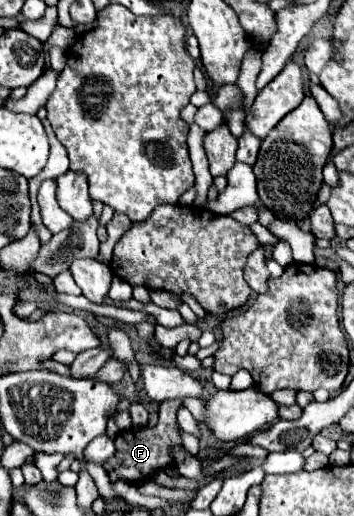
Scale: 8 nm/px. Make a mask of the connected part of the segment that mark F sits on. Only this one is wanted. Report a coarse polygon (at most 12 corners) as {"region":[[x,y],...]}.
{"region":[[166,400],[154,428],[116,436],[110,480],[138,484],[172,464],[180,444],[176,408]]}

